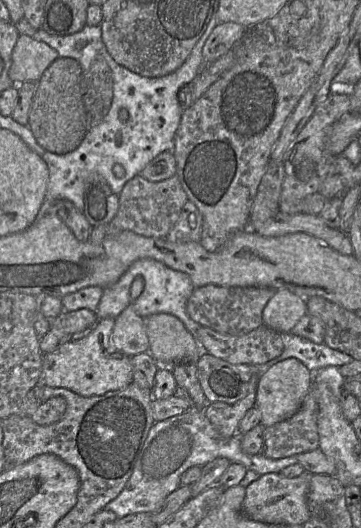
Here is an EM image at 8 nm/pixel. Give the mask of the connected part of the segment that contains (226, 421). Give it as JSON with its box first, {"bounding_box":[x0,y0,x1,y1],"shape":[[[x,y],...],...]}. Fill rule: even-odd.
{"bounding_box":[205,376,257,439],"shape":[[[257,376],[250,381],[250,392],[241,400],[228,404],[224,402],[209,403],[205,413],[218,434],[225,439],[239,432],[240,421],[256,405]]]}

